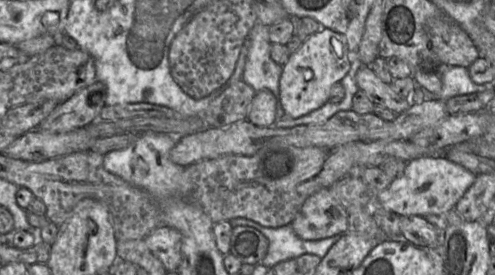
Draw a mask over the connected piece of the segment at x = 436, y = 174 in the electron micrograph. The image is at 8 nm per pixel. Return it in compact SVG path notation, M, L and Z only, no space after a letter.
M419 157L408 161L404 173L400 177L394 178L387 188L377 192L377 202L386 210L400 216L444 215L455 207L475 179L475 174L465 167L448 160L446 157Z

